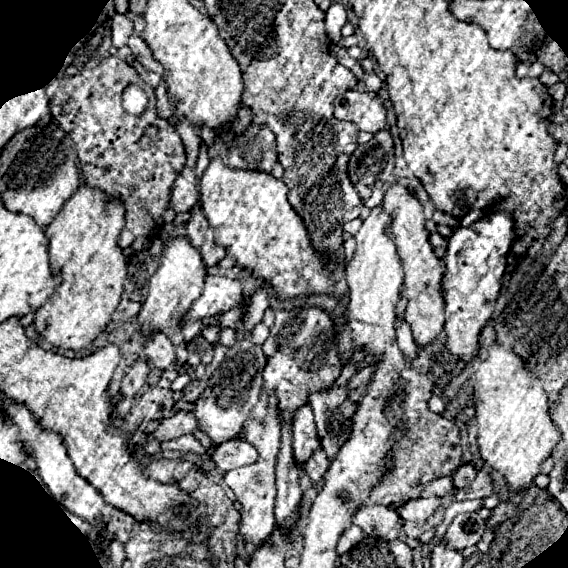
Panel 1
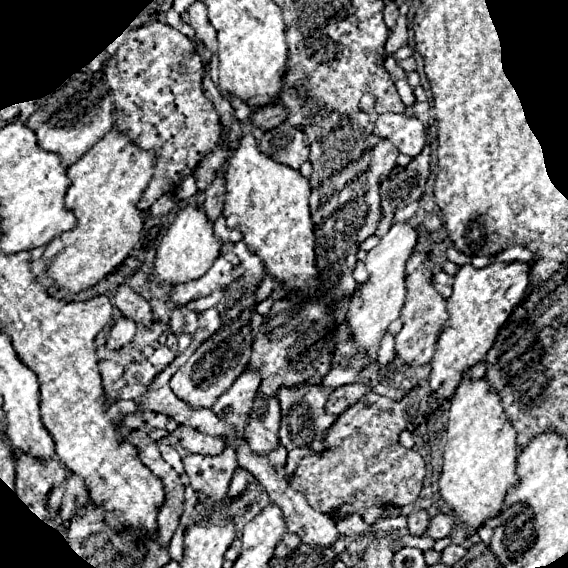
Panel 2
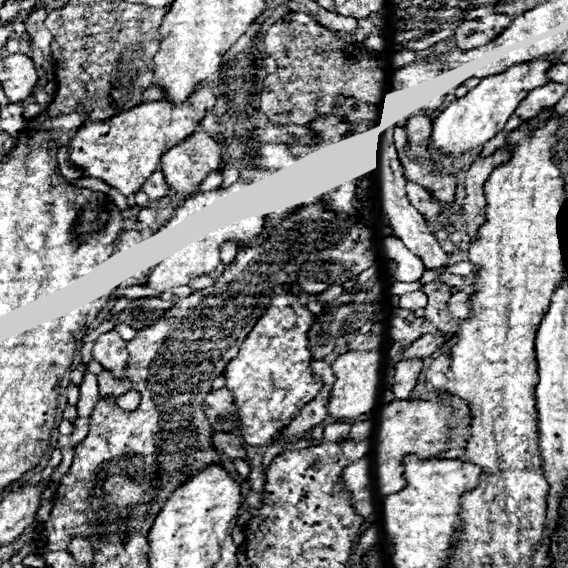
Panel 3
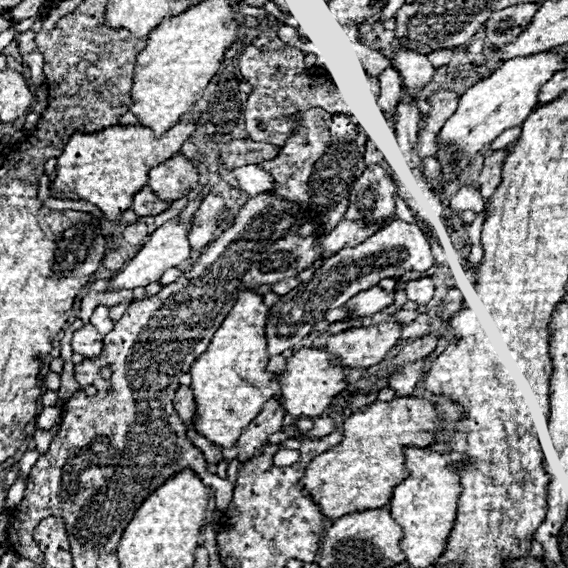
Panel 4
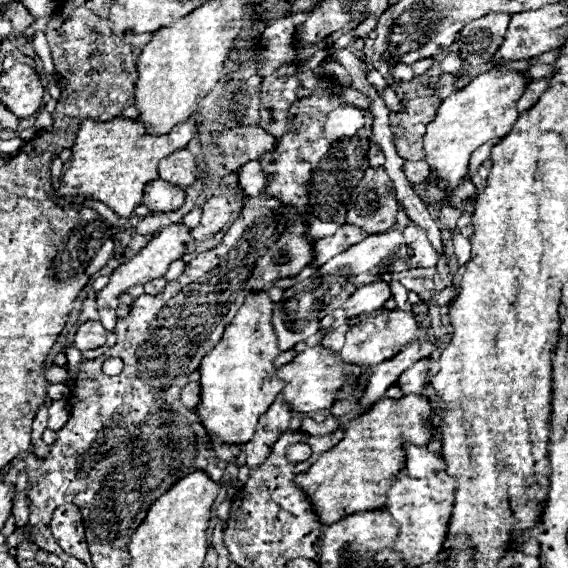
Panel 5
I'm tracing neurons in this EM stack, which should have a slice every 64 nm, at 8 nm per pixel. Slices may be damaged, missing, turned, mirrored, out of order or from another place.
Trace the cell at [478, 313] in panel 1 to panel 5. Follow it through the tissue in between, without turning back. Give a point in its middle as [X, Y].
[113, 161]

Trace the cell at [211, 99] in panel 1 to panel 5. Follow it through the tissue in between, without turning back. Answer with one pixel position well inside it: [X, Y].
[167, 551]

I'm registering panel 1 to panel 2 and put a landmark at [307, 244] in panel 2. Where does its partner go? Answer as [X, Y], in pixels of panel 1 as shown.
[297, 240]

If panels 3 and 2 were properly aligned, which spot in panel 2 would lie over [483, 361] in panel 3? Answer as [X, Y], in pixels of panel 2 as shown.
[69, 335]

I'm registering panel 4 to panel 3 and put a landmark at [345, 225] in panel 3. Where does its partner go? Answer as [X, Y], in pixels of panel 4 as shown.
[310, 210]

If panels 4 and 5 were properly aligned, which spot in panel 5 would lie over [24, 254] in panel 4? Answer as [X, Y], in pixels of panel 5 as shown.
[34, 249]

